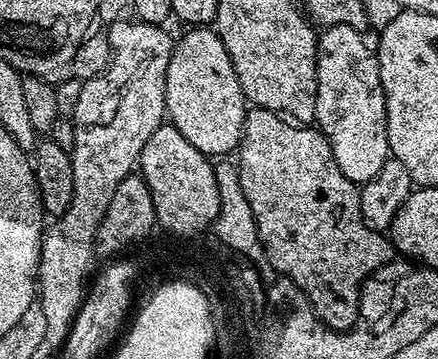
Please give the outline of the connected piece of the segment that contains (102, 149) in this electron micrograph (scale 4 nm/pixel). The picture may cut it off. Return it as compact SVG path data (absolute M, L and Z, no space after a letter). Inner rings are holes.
M118 20L109 28L109 64L95 78L86 78L76 91L71 121L75 128L75 144L71 151L73 171L75 172L75 192L71 196L71 204L61 218L52 223L53 227L44 231L41 240L41 263L37 266L35 298L47 318L46 339L68 339L73 319L81 311L81 303L85 300L87 283L93 270L93 258L97 248L97 229L107 212L107 204L111 204L111 196L115 196L115 188L128 174L134 173L138 165L143 144L151 140L151 132L155 132L166 121L165 85L167 84L167 64L173 55L174 35L165 31L161 24L132 20Z

